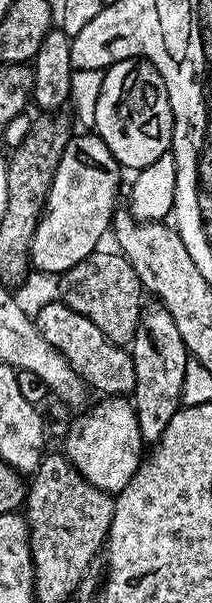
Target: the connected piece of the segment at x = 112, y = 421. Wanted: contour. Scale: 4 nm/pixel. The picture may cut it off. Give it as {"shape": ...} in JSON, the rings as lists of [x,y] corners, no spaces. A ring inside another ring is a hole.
{"shape":[[[122,395],[102,399],[90,413],[80,415],[73,421],[64,447],[64,455],[94,487],[111,495],[118,494],[128,485],[144,460],[144,442],[133,402]]]}

